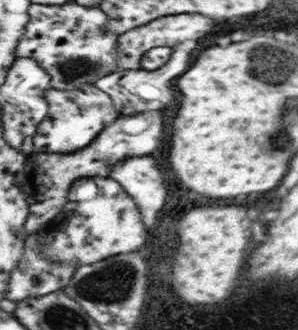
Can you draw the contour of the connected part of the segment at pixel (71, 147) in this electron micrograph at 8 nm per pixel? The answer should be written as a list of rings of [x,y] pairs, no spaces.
[[[95,86],[82,87],[79,90],[60,90],[50,88],[45,97],[48,103],[47,115],[38,124],[33,136],[34,152],[71,153],[88,146],[104,126],[111,125],[119,114],[108,94]]]

